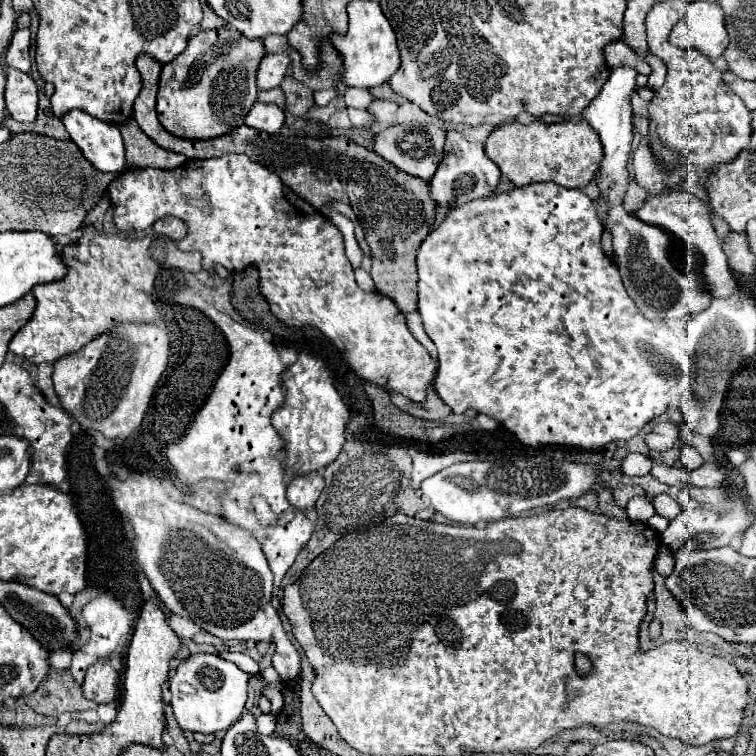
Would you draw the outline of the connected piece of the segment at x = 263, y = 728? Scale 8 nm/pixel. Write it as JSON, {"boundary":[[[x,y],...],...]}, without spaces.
{"boundary":[[[261,714],[257,716],[257,732],[271,736],[275,732],[275,716],[273,714]]]}

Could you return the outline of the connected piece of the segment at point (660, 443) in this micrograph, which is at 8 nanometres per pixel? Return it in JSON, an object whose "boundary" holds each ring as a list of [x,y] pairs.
{"boundary":[[[659,422],[655,424],[655,428],[647,434],[645,442],[649,446],[649,450],[653,452],[663,452],[673,448],[675,440],[679,438],[679,428],[673,422]]]}

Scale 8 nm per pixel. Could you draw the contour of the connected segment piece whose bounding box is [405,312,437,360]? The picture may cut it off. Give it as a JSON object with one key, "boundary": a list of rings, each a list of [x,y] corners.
{"boundary":[[[411,312],[411,314],[405,314],[405,320],[407,320],[407,328],[409,328],[409,332],[427,348],[427,352],[429,352],[429,356],[433,358],[433,360],[437,360],[437,350],[435,350],[435,344],[429,340],[429,336],[425,334],[425,330],[423,330],[423,324],[421,324],[421,316],[417,314],[417,312]]]}

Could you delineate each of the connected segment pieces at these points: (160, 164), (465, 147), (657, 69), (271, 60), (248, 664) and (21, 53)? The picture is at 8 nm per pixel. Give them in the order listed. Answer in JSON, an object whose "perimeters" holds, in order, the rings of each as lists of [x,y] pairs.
{"perimeters":[[[[131,118],[123,124],[119,124],[123,144],[125,144],[125,168],[121,172],[139,168],[159,168],[159,170],[173,170],[179,168],[187,158],[181,154],[169,152],[153,144],[153,140],[137,126],[137,122]]],[[[447,130],[443,160],[431,182],[431,196],[437,204],[463,204],[475,198],[491,196],[501,178],[499,166],[485,154],[483,144],[469,142],[459,130]]],[[[639,54],[649,66],[651,66],[651,76],[649,76],[649,88],[655,92],[655,90],[659,90],[661,86],[663,86],[663,82],[665,82],[665,68],[663,68],[663,62],[659,62],[659,58],[655,58],[653,54]]],[[[267,54],[257,70],[257,86],[259,90],[271,90],[277,88],[287,72],[287,66],[291,64],[287,54]]],[[[221,652],[219,656],[223,656],[225,660],[235,662],[243,672],[247,672],[247,674],[251,674],[251,676],[259,674],[259,664],[257,664],[249,654],[239,654],[239,652]]],[[[17,28],[17,32],[13,34],[9,52],[7,52],[7,64],[9,64],[9,66],[15,66],[17,70],[29,72],[29,68],[31,68],[29,44],[31,44],[29,28]]]]}

